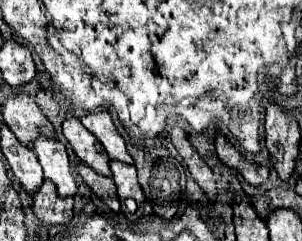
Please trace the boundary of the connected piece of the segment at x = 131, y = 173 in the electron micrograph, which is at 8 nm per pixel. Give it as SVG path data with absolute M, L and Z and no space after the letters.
M110 163L112 173L114 173L114 181L118 187L118 197L120 201L124 201L126 197L136 199L138 203L138 211L136 211L136 219L150 215L152 207L146 203L144 193L140 189L140 183L136 179L136 167L134 165L126 165L126 163Z

